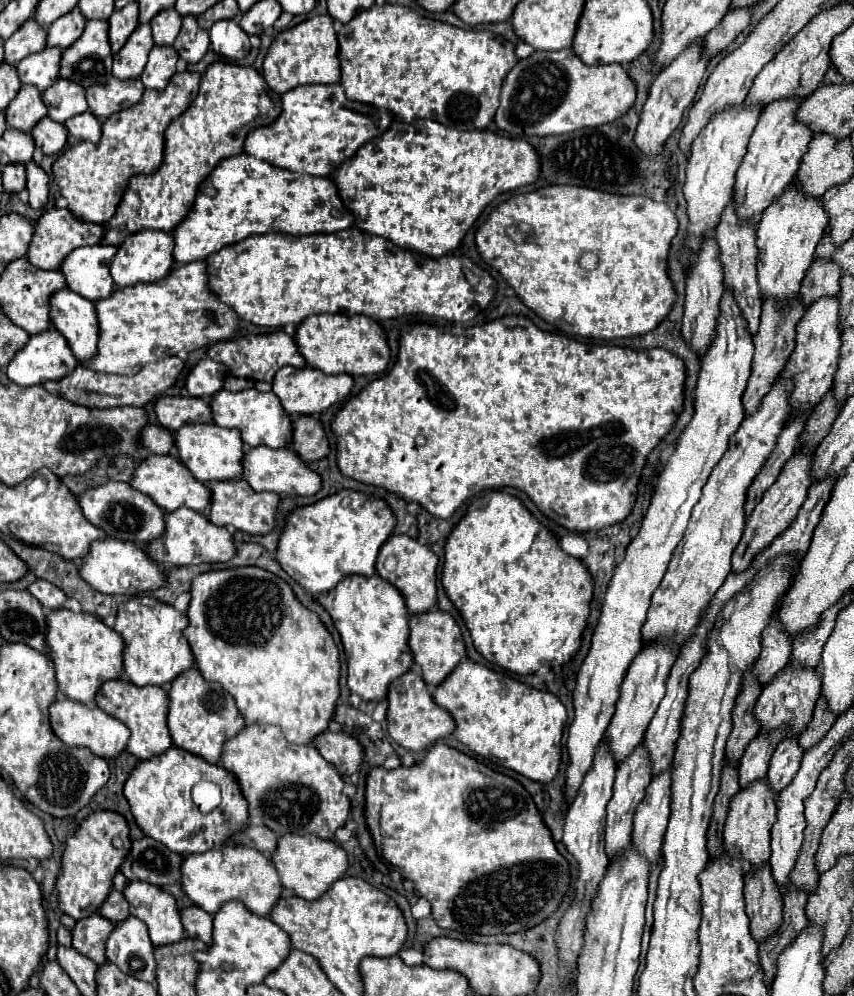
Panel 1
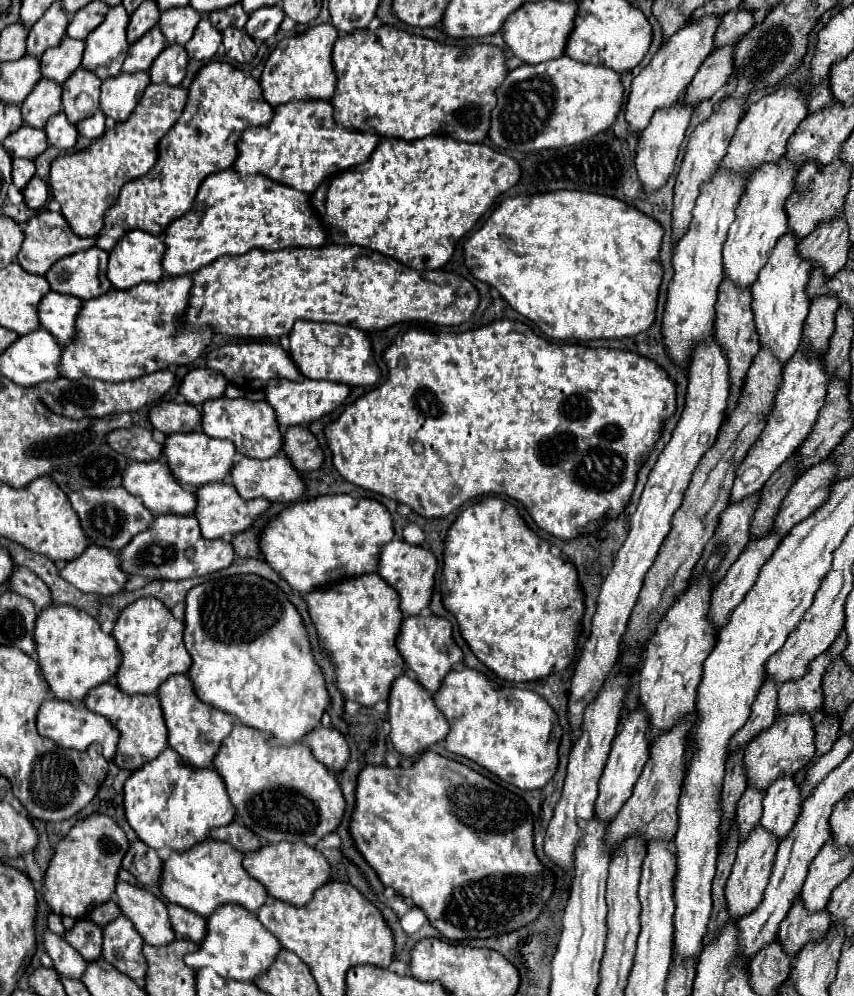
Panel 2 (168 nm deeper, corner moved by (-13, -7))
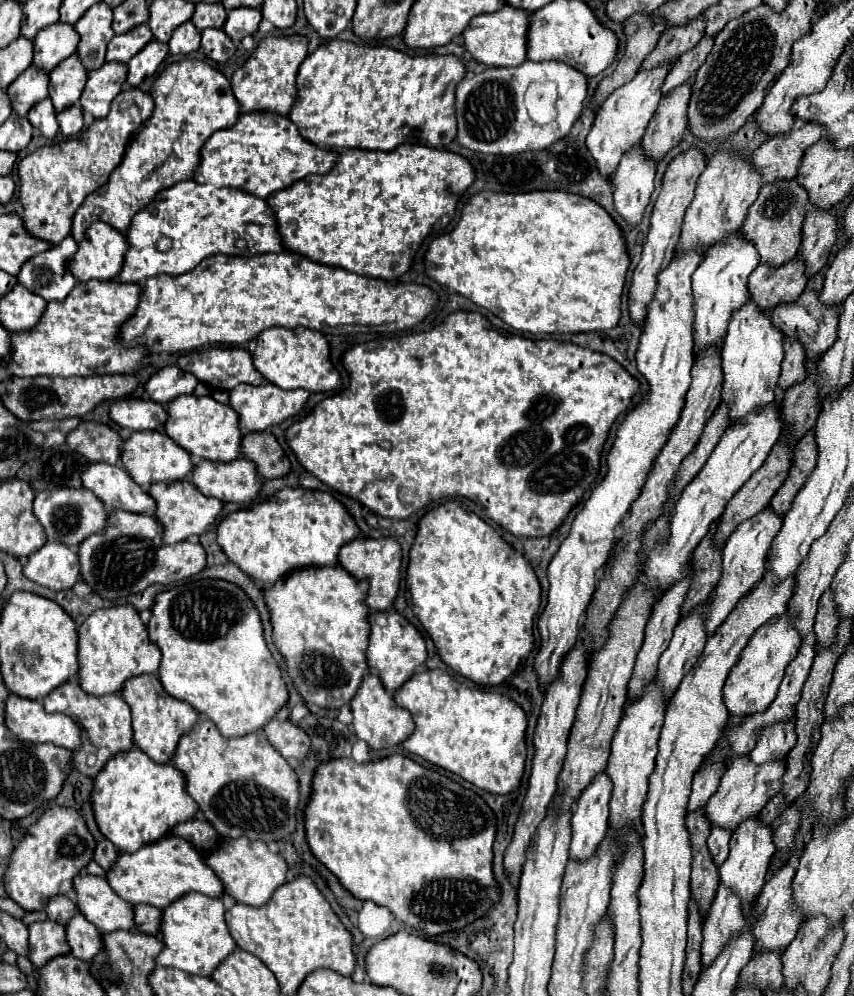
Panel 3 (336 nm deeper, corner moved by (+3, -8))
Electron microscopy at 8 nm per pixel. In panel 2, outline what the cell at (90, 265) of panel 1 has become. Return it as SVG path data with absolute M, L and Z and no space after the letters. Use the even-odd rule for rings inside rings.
M96 245L92 249L62 257L46 273L50 291L74 295L84 301L98 297L112 287L106 277L106 265L108 253Z

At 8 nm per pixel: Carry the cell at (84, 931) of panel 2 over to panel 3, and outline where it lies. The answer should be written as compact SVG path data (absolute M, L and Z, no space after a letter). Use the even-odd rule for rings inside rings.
M46 920L46 922L30 924L28 930L30 930L30 954L28 954L28 958L34 962L34 966L42 968L52 958L70 952L64 924Z

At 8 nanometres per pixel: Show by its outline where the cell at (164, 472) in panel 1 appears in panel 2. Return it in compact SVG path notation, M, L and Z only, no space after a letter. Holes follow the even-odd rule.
M130 461L130 465L126 465L124 473L122 473L122 487L132 493L134 497L140 497L144 507L150 509L150 513L154 515L162 515L162 513L174 513L174 515L192 515L196 509L196 497L192 491L182 489L182 485L178 485L166 463L162 461L150 461L150 463L138 463L138 461Z

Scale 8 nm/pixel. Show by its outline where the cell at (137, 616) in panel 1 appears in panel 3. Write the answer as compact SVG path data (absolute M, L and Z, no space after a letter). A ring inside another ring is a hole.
M132 604L102 608L78 628L78 658L80 658L80 686L92 696L118 694L130 676L152 674L158 670L162 652L148 638L148 628L140 620Z

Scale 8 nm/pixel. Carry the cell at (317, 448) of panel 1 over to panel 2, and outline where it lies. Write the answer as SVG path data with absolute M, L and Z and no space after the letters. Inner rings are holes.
M292 427L286 429L284 433L284 445L282 445L284 455L292 461L292 467L298 473L308 473L314 471L322 465L324 453L318 447L316 437L310 433L306 427Z

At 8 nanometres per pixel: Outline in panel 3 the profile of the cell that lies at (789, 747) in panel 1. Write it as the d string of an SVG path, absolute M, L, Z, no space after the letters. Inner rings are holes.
M758 816L746 818L734 830L734 836L730 840L730 856L720 866L720 882L728 888L738 890L742 906L744 906L744 902L748 902L748 898L752 898L752 894L758 894L766 882L766 868L768 868L772 854L776 852L774 832L776 832L776 828L772 824L762 822Z

